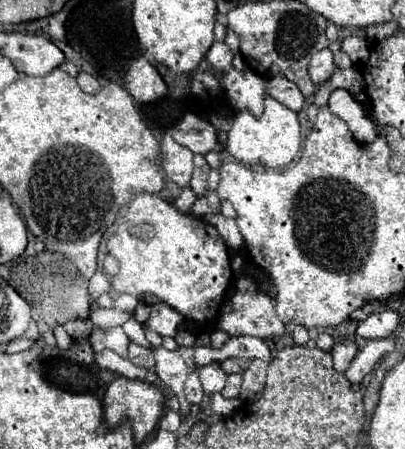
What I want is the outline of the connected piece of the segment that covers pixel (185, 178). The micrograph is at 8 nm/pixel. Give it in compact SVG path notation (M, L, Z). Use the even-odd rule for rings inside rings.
M172 136L162 138L162 166L166 176L172 178L180 188L190 184L192 176L192 152L172 140Z

